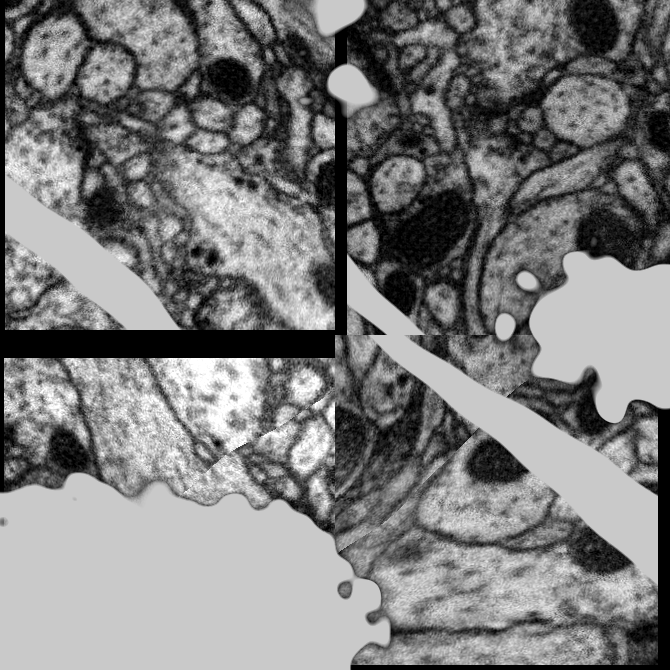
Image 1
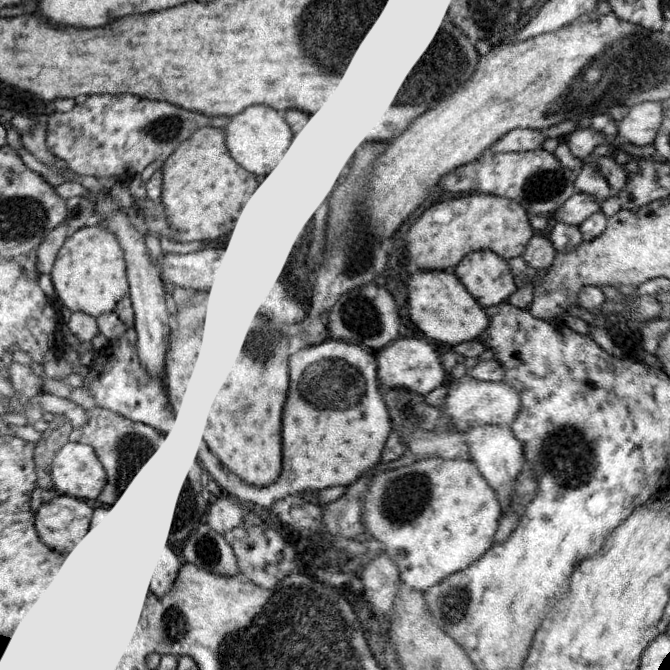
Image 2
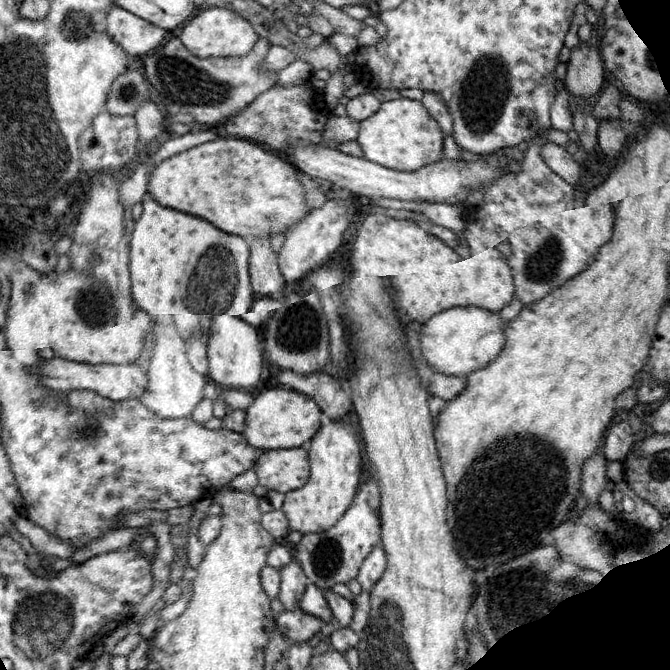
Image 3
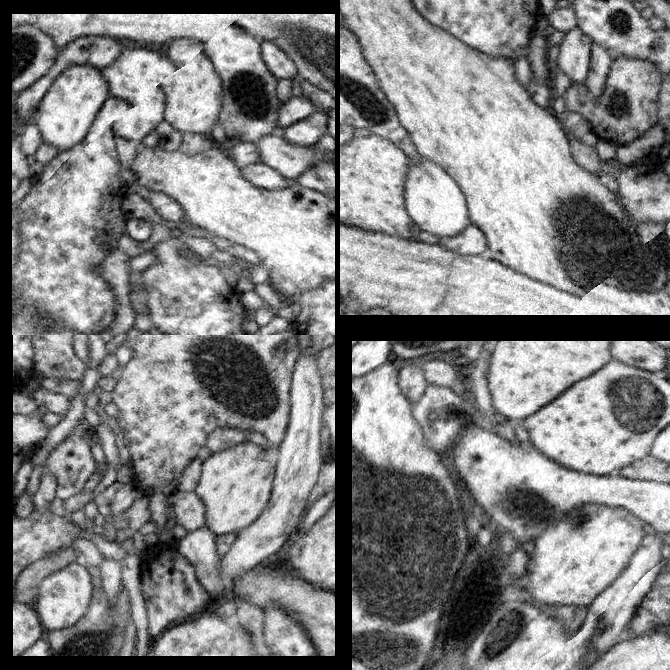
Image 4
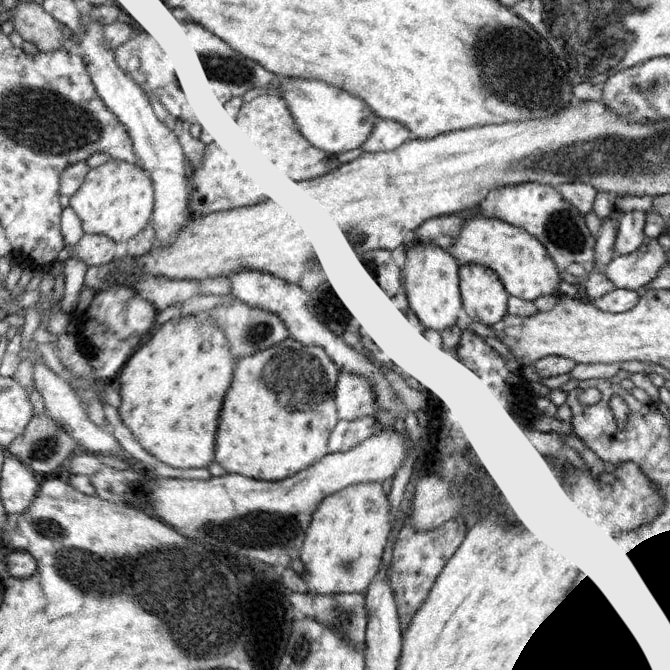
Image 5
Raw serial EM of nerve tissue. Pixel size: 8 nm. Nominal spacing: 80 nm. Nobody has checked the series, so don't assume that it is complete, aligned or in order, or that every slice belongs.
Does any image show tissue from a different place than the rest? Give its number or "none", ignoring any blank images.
none

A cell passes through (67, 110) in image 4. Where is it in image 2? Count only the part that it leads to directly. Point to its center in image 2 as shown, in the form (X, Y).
(442, 309)

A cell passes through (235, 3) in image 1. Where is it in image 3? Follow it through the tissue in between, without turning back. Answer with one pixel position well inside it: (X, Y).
(372, 568)

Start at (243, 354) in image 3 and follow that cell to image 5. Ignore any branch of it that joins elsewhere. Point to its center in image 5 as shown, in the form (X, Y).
(356, 396)

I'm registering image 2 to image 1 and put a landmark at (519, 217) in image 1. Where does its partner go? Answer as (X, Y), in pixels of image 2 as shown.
(171, 391)

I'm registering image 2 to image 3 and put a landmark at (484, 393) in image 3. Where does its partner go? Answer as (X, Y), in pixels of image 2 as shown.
(289, 94)

